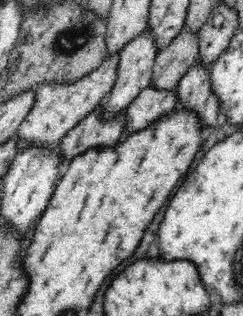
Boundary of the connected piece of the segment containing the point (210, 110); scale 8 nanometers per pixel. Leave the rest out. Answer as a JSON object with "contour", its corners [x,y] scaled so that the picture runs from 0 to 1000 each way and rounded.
{"contour":[[[807,199],[782,209],[774,231],[749,244],[724,282],[724,345],[798,354],[823,386],[823,415],[897,402],[897,316],[864,278],[864,215]]]}

